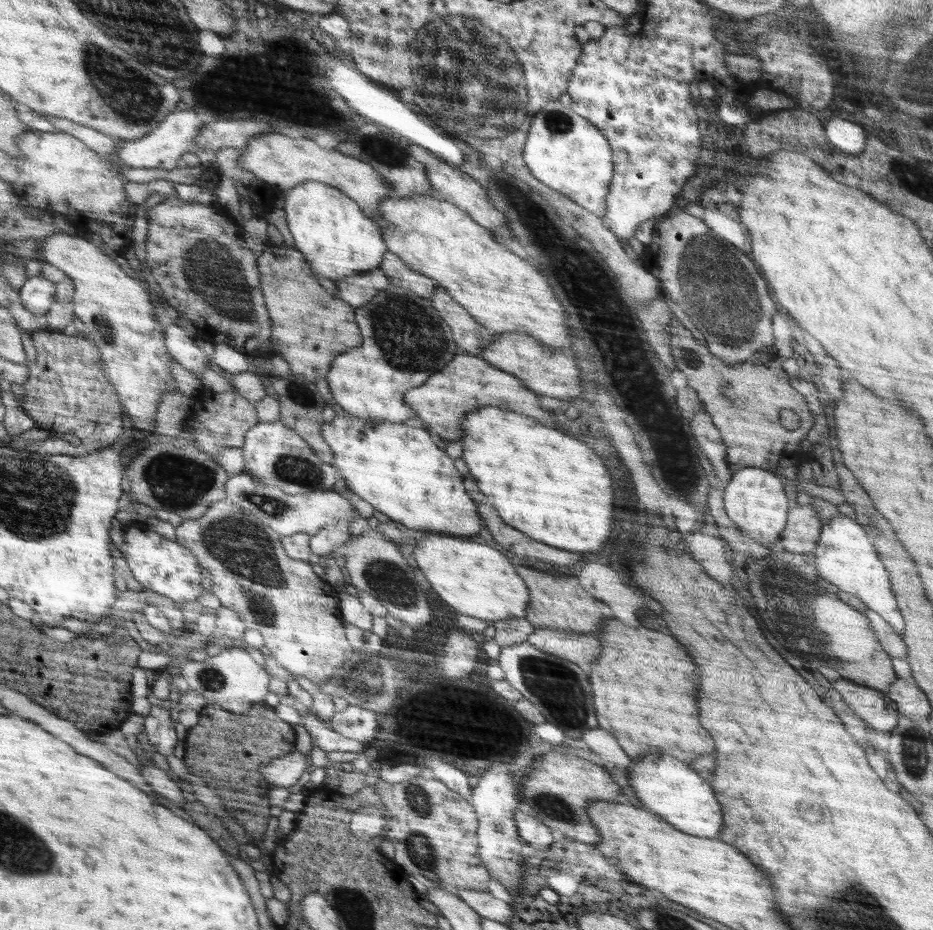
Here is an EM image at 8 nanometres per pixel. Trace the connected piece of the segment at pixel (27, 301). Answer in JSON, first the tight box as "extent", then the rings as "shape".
{"extent":[19,275,56,314],"shape":[[[38,275],[24,283],[19,290],[19,297],[26,310],[34,314],[45,314],[55,304],[56,290],[56,284]]]}

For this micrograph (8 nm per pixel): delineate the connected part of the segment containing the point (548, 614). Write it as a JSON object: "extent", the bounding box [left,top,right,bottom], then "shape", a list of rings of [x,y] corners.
{"extent":[514,564,615,635],"shape":[[[516,564],[514,568],[530,591],[530,601],[528,601],[526,607],[525,619],[531,622],[534,628],[560,629],[596,635],[606,619],[615,618],[613,610],[608,604],[590,596],[580,586],[580,582],[575,575],[569,575],[565,572],[558,575],[547,575],[543,572],[540,574],[540,572],[530,570],[522,564]]]}

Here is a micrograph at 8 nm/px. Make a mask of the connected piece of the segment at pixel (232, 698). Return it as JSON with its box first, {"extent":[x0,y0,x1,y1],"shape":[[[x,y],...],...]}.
{"extent":[175,647,270,714],"shape":[[[244,647],[224,648],[220,654],[202,662],[192,659],[180,659],[175,664],[175,672],[184,678],[191,690],[199,692],[203,696],[204,704],[217,704],[228,710],[242,714],[254,703],[264,701],[268,691],[270,675],[250,657]]]}

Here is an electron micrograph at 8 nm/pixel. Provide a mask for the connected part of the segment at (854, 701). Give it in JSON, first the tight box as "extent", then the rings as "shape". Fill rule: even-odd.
{"extent":[832,679,900,732],"shape":[[[837,679],[836,682],[832,682],[832,687],[836,688],[844,702],[872,728],[882,730],[882,732],[888,732],[888,730],[896,728],[900,717],[897,704],[881,690],[876,690],[848,679]]]}

